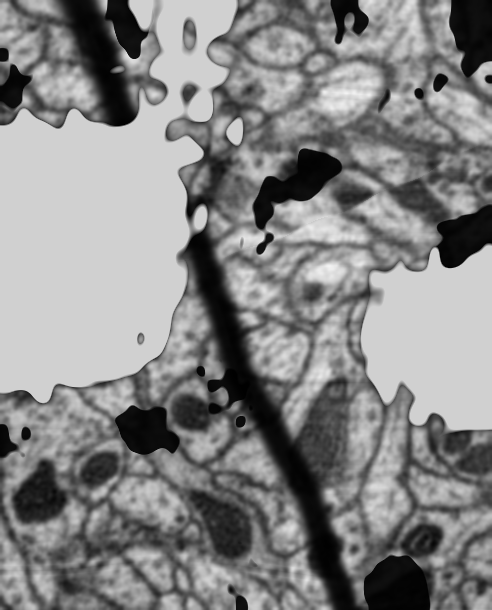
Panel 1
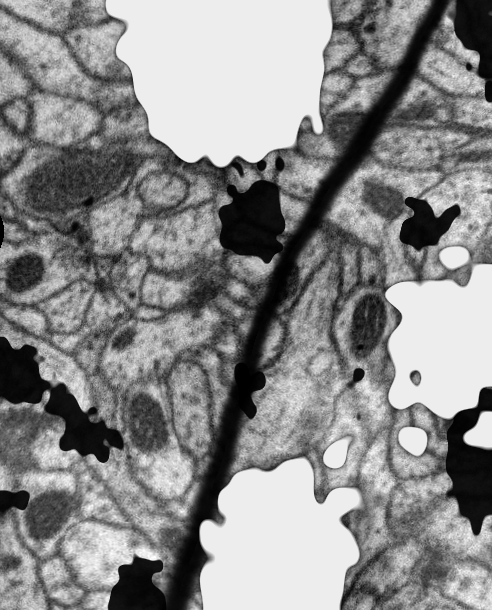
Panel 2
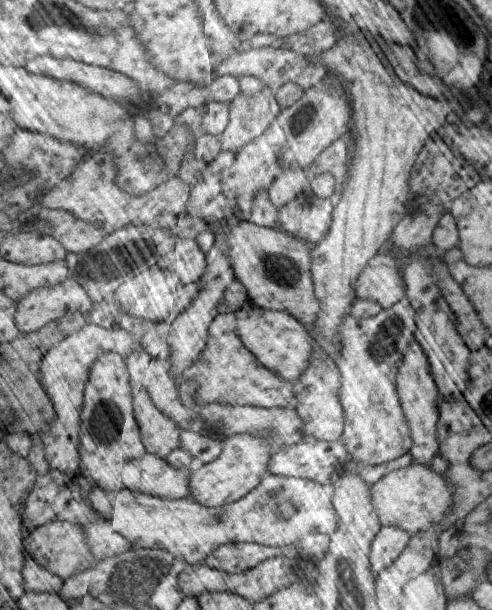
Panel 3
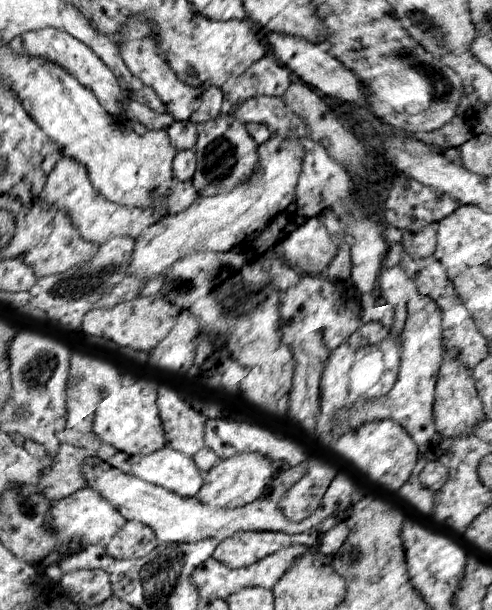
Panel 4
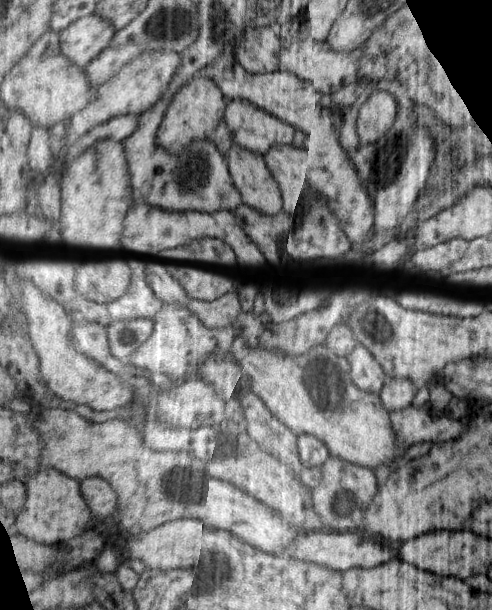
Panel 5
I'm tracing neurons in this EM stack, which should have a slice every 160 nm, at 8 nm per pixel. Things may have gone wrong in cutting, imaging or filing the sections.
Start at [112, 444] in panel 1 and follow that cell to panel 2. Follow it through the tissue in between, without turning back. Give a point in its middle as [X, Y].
[45, 501]

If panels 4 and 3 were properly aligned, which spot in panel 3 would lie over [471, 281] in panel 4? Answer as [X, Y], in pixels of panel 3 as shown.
[467, 272]

